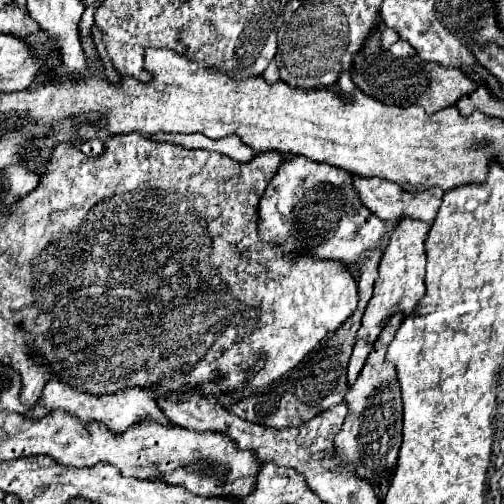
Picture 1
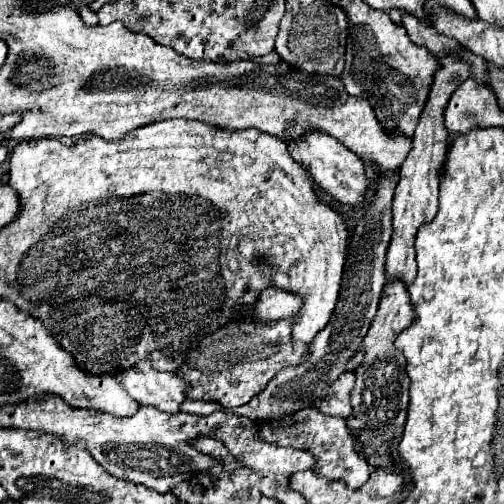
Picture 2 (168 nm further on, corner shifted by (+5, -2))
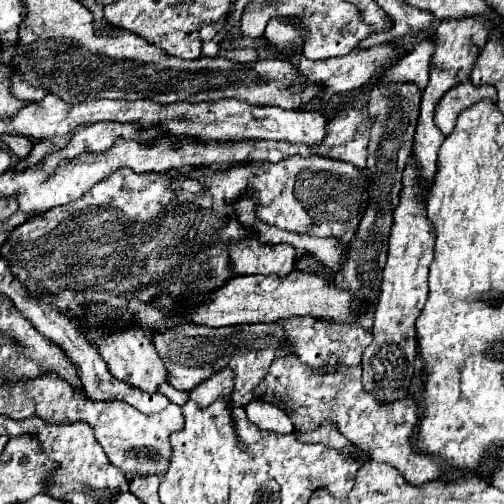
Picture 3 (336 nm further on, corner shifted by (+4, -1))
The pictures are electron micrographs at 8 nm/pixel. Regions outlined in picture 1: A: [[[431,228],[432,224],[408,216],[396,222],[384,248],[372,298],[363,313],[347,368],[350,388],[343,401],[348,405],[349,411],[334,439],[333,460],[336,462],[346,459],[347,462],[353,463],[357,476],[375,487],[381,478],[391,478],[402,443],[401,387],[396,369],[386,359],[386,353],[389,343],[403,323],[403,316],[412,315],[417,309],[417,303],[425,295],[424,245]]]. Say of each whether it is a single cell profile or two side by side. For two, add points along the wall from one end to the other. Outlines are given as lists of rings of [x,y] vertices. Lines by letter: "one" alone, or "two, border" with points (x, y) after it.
A: two, border (403, 315), (397, 311), (386, 320), (351, 386)

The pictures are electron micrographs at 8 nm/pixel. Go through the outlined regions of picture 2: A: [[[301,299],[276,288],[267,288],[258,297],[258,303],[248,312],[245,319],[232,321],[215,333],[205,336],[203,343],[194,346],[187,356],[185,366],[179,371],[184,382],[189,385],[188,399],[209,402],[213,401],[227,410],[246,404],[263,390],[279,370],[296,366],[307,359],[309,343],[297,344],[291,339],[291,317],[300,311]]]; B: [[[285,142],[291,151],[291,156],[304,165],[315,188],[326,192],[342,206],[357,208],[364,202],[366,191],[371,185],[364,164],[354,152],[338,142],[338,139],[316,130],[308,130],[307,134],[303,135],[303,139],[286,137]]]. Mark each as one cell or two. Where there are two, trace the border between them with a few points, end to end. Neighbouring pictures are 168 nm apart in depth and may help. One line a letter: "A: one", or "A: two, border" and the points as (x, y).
A: two, border (247, 316), (257, 322), (289, 318)
B: one

